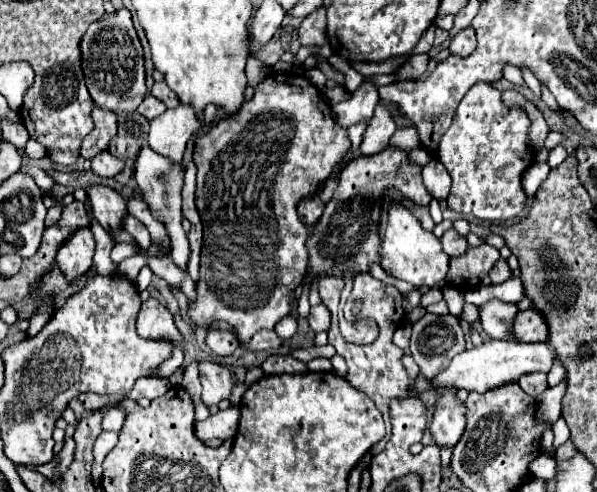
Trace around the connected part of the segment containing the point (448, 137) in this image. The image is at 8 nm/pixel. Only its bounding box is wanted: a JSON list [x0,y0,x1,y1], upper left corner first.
[437,85,535,221]

